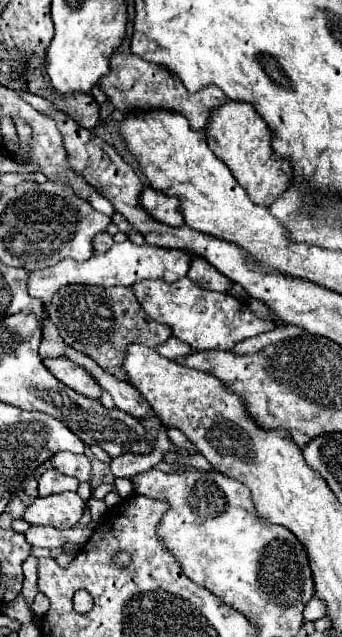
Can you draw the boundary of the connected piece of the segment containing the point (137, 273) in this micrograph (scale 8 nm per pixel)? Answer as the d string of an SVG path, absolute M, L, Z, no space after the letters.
M129 240L121 244L113 244L105 254L93 254L85 262L77 260L61 260L59 264L51 268L43 268L39 272L31 272L28 279L28 293L30 296L39 298L44 304L49 304L51 298L63 286L67 284L93 284L93 286L113 287L113 286L133 286L139 280L165 280L165 282L175 282L179 278L187 276L189 264L193 260L191 252L181 252L181 250L171 250L171 248L159 248L159 246L137 246Z

